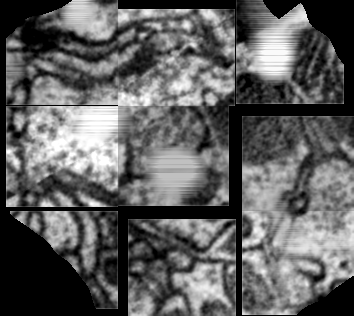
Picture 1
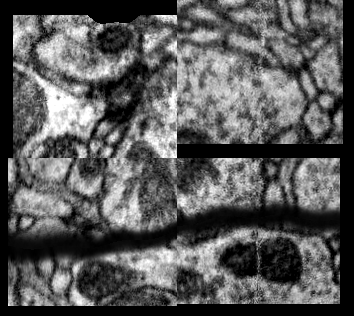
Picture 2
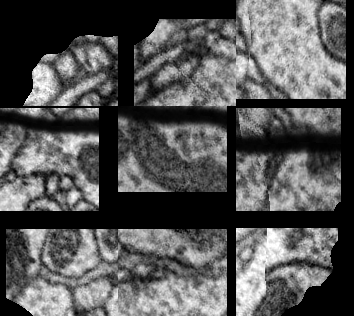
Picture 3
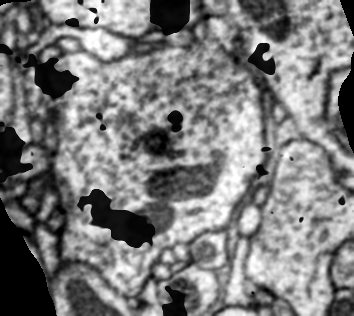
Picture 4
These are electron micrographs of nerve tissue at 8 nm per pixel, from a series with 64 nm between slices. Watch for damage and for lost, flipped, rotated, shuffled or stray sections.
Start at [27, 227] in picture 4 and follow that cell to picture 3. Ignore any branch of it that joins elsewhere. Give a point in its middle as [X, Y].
[67, 67]

